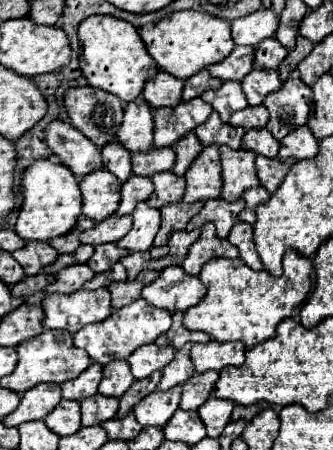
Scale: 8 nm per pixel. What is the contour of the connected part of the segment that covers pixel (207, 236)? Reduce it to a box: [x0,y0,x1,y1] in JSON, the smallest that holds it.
[182,223,238,275]

